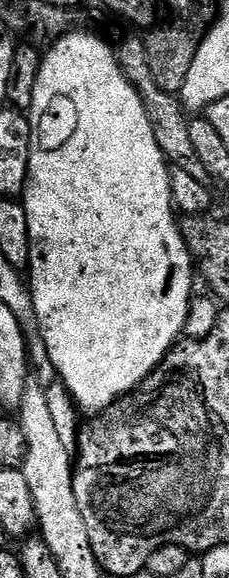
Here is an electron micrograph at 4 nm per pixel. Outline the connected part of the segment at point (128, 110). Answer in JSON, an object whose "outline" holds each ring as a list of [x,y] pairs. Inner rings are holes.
{"outline":[[[80,29],[70,30],[61,36],[52,47],[44,52],[41,60],[41,68],[39,69],[39,77],[35,85],[35,101],[28,111],[29,124],[31,125],[31,157],[29,158],[29,176],[25,182],[23,192],[23,202],[25,212],[27,213],[27,229],[29,230],[29,244],[31,245],[31,253],[29,254],[29,265],[27,268],[27,290],[33,294],[33,308],[35,309],[35,317],[37,318],[37,329],[41,332],[43,345],[47,347],[47,353],[51,357],[51,365],[58,380],[65,382],[65,387],[69,390],[69,395],[88,413],[100,413],[106,411],[111,404],[123,395],[140,385],[147,376],[152,373],[155,368],[163,361],[163,357],[170,349],[182,338],[185,322],[188,319],[189,302],[195,295],[193,290],[193,275],[195,279],[195,264],[193,258],[189,255],[187,245],[181,236],[181,228],[179,226],[178,216],[175,214],[173,205],[173,194],[171,193],[171,183],[169,181],[170,164],[167,162],[165,155],[159,149],[159,145],[155,141],[155,133],[151,129],[151,121],[145,112],[143,101],[139,97],[137,90],[127,81],[127,77],[123,73],[123,69],[117,60],[117,52],[112,46],[108,47],[103,40],[97,35],[92,35],[89,31],[79,31]]]}

